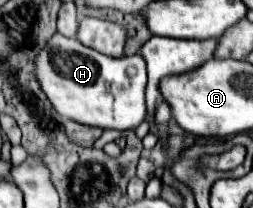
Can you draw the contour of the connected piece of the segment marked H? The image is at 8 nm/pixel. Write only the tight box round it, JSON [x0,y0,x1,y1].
[36,33,146,131]

